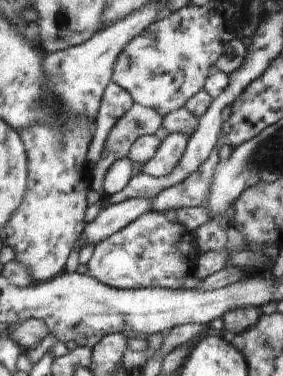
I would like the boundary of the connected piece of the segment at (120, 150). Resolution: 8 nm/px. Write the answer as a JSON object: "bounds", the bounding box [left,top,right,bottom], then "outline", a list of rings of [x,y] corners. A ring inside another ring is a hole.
{"bounds":[93,103,162,204],"outline":[[[134,103],[124,117],[120,118],[115,127],[108,132],[100,159],[93,167],[93,190],[102,197],[101,203],[108,204],[108,195],[105,194],[102,184],[108,168],[116,160],[128,157],[132,145],[139,137],[152,135],[162,125],[162,115],[148,106]]]}

